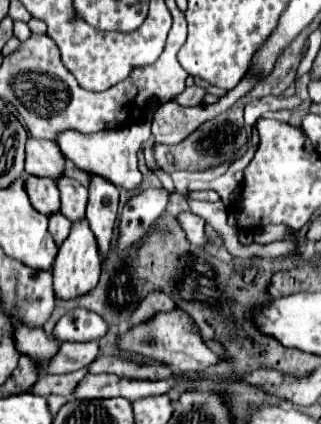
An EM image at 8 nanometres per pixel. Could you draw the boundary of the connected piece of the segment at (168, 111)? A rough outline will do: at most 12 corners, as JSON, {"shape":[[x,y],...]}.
{"shape":[[252,77],[212,105],[160,105],[152,119],[156,143],[180,143],[202,123],[228,111],[254,87]]}

